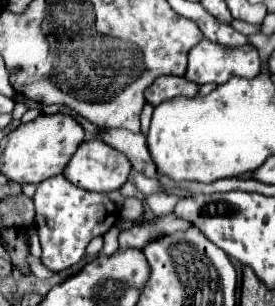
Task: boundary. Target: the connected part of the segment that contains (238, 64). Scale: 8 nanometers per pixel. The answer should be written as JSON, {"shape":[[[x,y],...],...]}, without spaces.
{"shape":[[[201,41],[189,51],[187,73],[189,81],[197,85],[225,83],[231,77],[255,77],[259,73],[259,55],[253,45],[249,49],[221,49],[211,41]]]}

